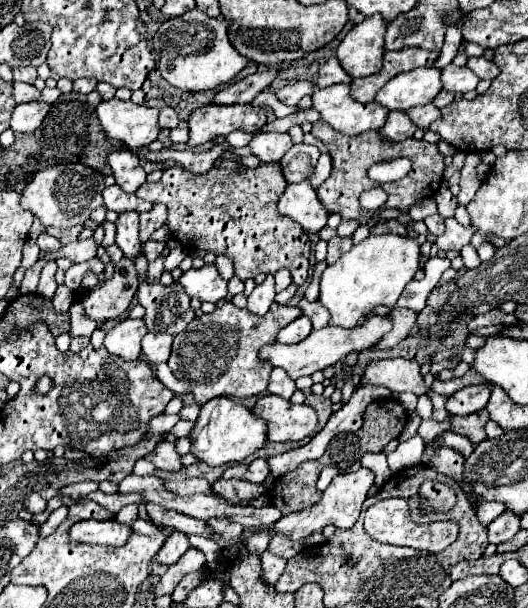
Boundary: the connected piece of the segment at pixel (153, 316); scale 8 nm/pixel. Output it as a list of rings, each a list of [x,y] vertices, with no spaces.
[[[143,252],[134,260],[134,264],[139,276],[137,298],[139,304],[147,310],[143,316],[147,330],[167,332],[171,336],[183,332],[187,324],[195,318],[195,312],[189,306],[189,296],[177,284],[151,284],[145,276],[147,259]]]

